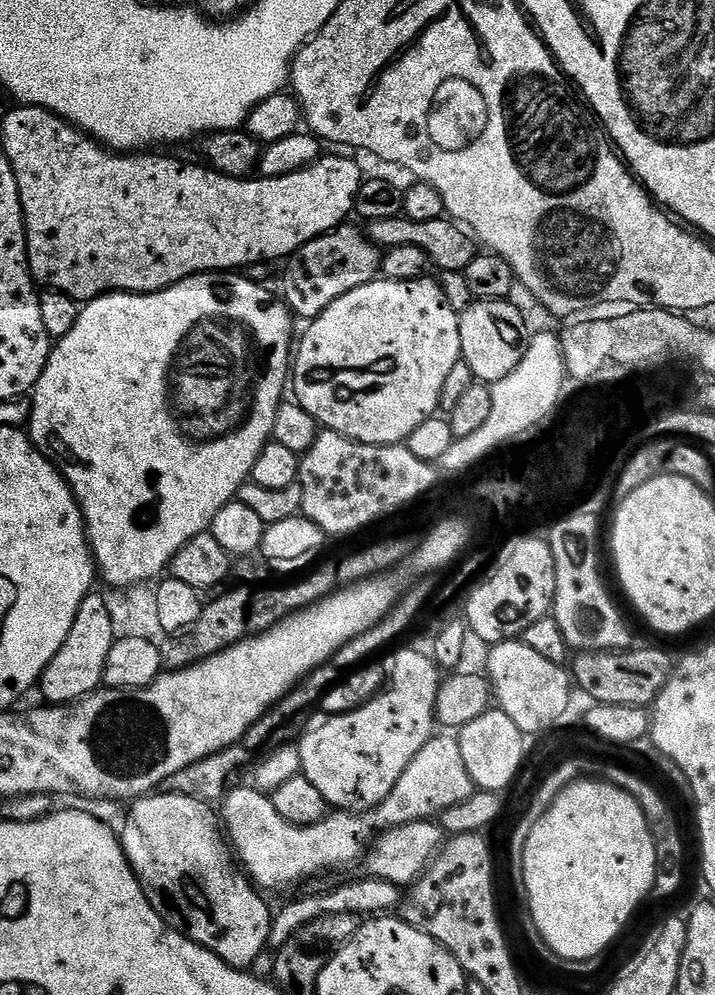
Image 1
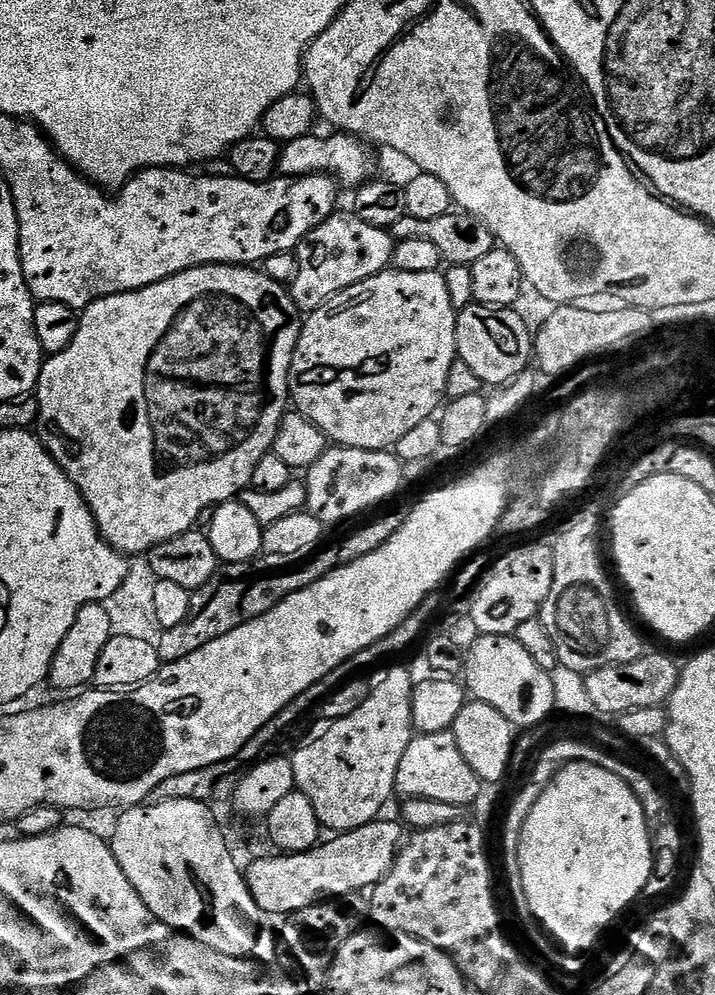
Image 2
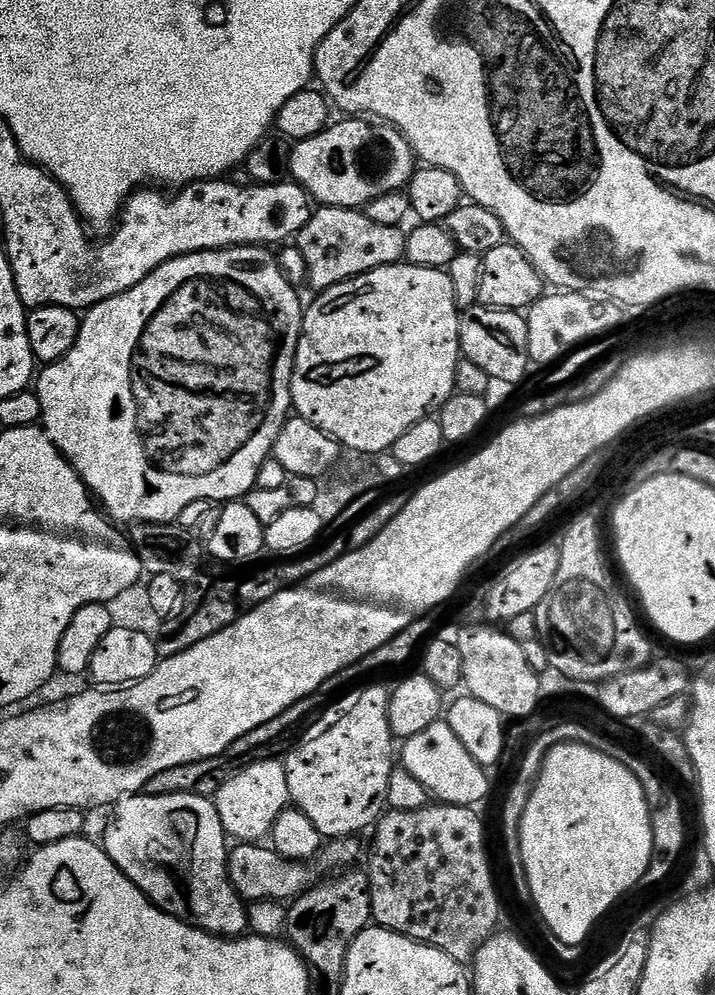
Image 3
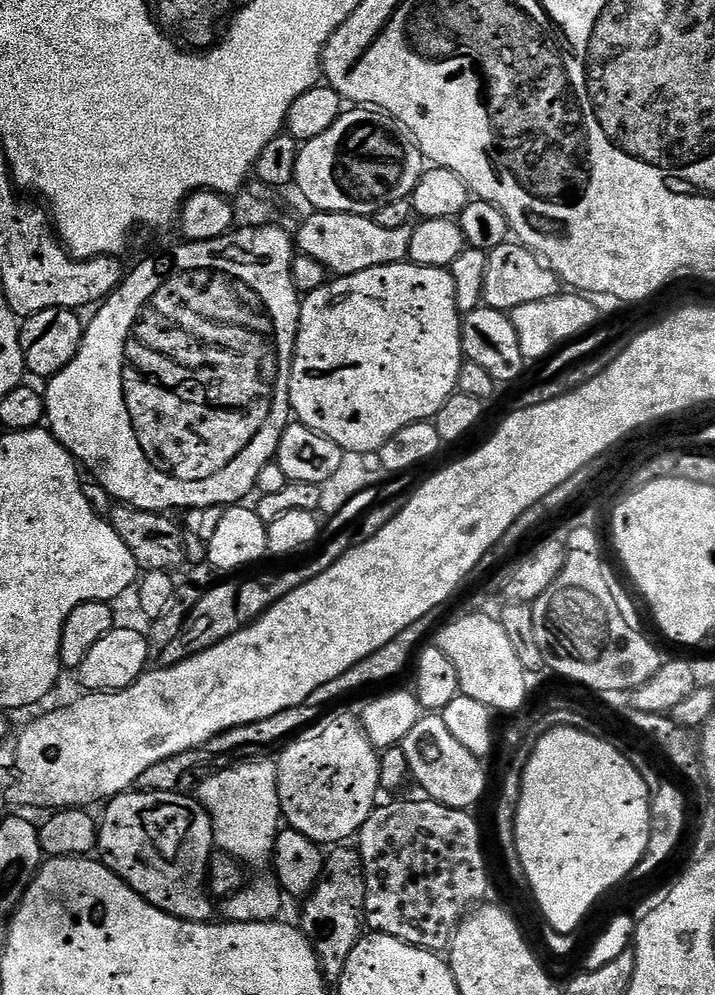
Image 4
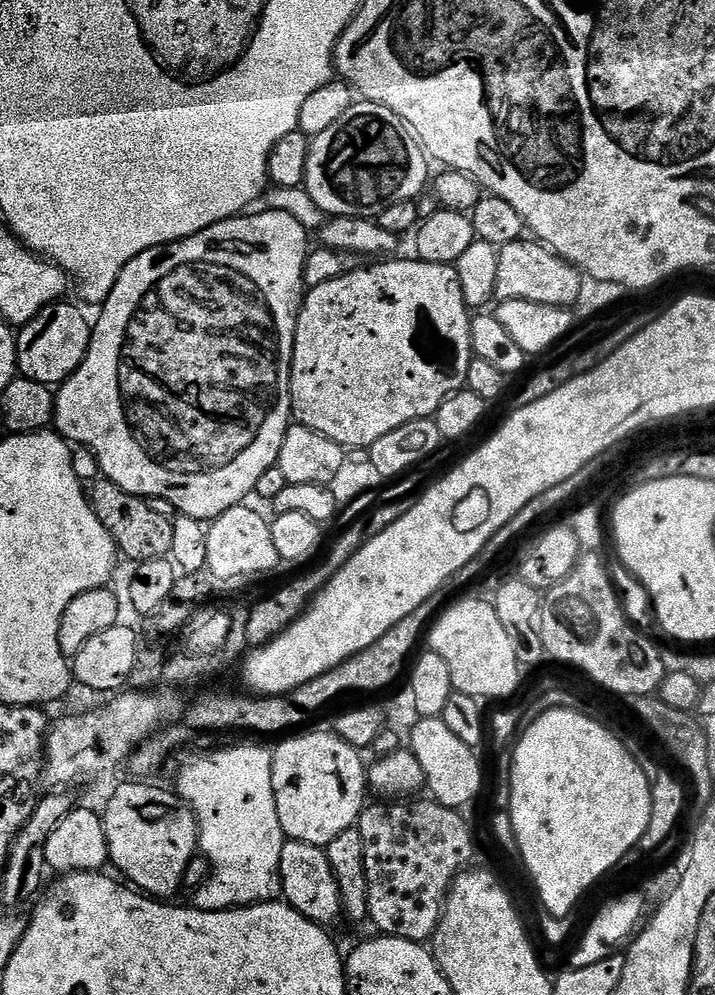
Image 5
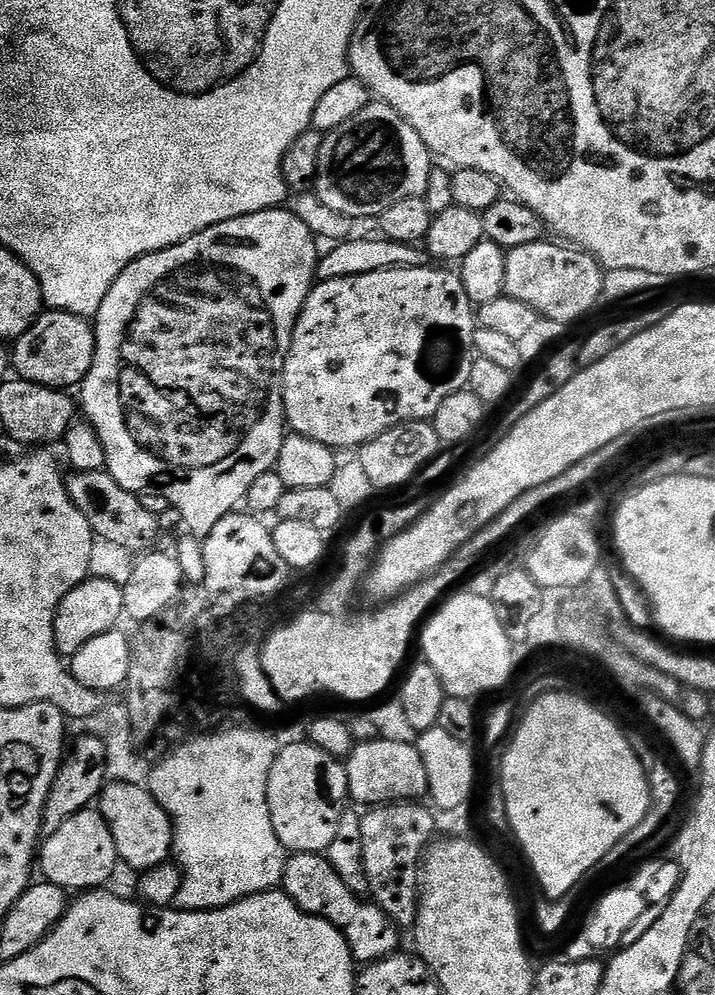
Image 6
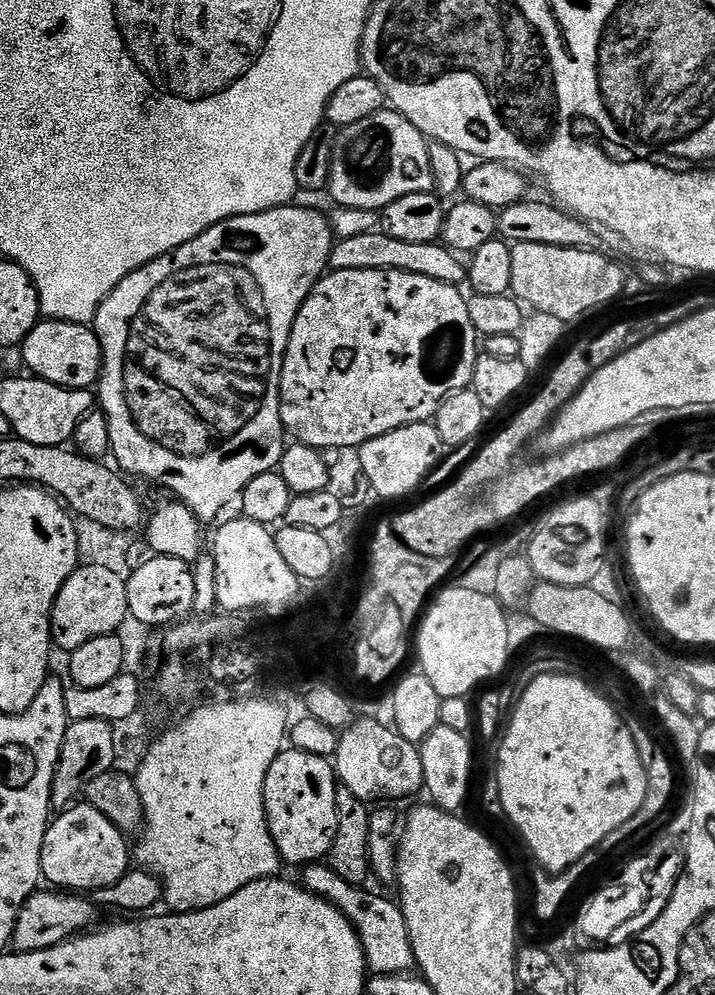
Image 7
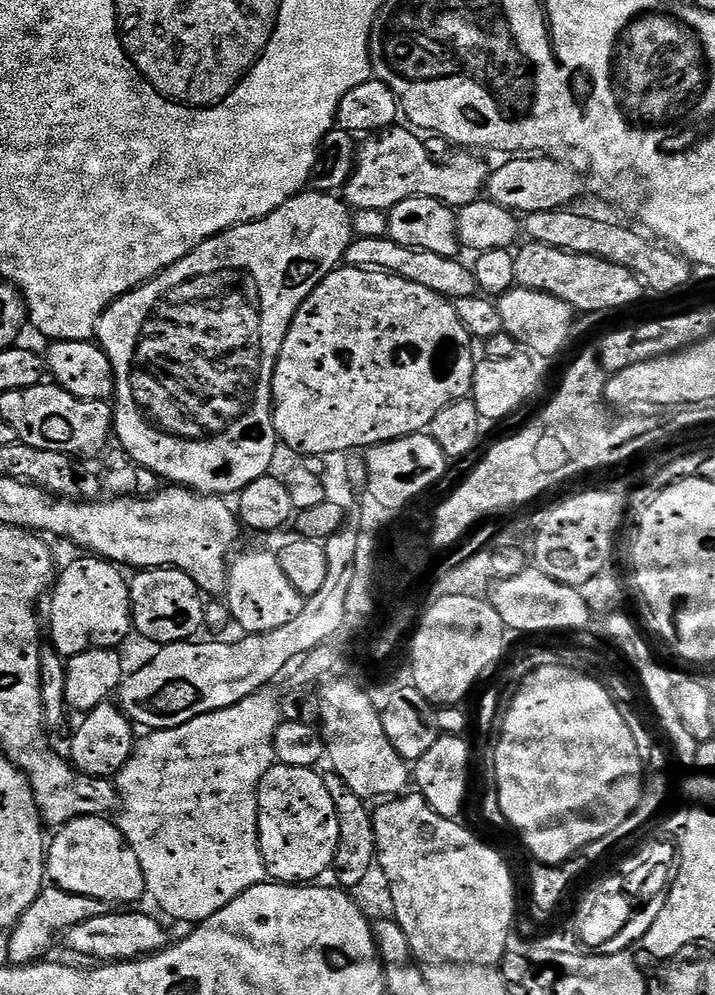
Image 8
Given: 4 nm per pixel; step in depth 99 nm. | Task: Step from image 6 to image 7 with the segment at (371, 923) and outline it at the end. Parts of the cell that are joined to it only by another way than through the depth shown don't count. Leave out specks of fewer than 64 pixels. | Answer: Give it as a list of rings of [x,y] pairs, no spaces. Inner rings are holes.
[[[324,862],[309,864],[303,869],[302,887],[315,896],[328,900],[352,923],[364,951],[364,962],[372,976],[403,976],[416,968],[414,946],[410,946],[410,930],[406,930],[406,918],[395,899],[387,900],[367,887],[338,878],[331,866]]]

